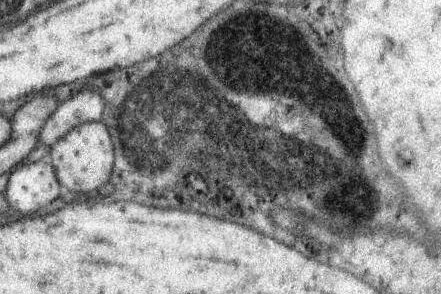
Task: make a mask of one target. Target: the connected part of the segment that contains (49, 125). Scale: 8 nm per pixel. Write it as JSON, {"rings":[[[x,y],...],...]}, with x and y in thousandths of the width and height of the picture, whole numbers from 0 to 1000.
{"rings":[[[195,303],[145,344],[132,371],[104,408],[93,456],[91,493],[113,497],[129,483],[156,439],[186,415],[227,408],[236,378],[236,337],[213,303]]]}

